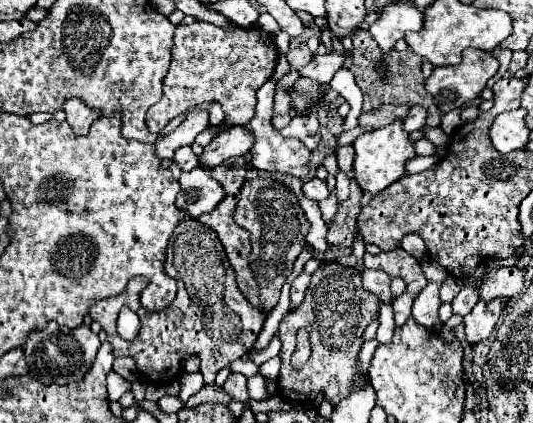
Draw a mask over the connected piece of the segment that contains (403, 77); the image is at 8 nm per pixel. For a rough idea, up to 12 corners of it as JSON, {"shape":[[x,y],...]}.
{"shape":[[362,28],[352,36],[352,66],[364,112],[420,104],[428,126],[442,114],[424,90],[422,58],[384,54]]}

